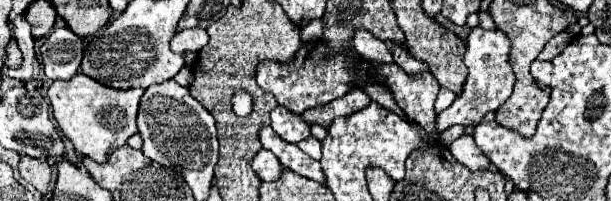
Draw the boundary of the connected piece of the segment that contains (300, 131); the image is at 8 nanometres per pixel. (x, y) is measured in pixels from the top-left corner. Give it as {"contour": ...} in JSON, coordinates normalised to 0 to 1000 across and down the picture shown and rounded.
{"contour":[[[460,522],[444,552],[444,632],[470,711],[489,711],[502,692],[502,672],[509,672],[509,632],[489,572]]]}

